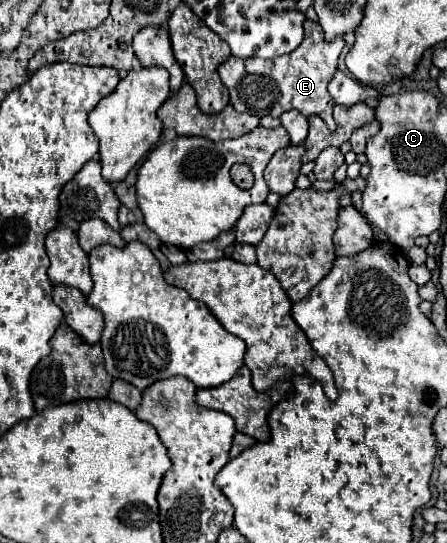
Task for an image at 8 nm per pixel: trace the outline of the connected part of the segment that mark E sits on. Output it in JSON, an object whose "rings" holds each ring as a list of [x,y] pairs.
{"rings":[[[305,20],[303,42],[289,56],[281,56],[281,58],[273,60],[273,74],[271,72],[265,76],[249,74],[245,70],[243,58],[229,56],[219,66],[219,76],[231,94],[231,104],[239,112],[251,112],[259,118],[271,114],[277,118],[283,112],[295,108],[303,116],[311,116],[311,114],[321,116],[325,120],[325,124],[329,126],[329,130],[335,130],[337,128],[337,122],[333,120],[335,102],[331,100],[331,96],[327,92],[327,84],[331,82],[333,74],[337,72],[337,60],[339,60],[343,46],[345,46],[343,38],[335,38],[333,42],[327,42],[323,38],[323,30],[317,22]]]}

